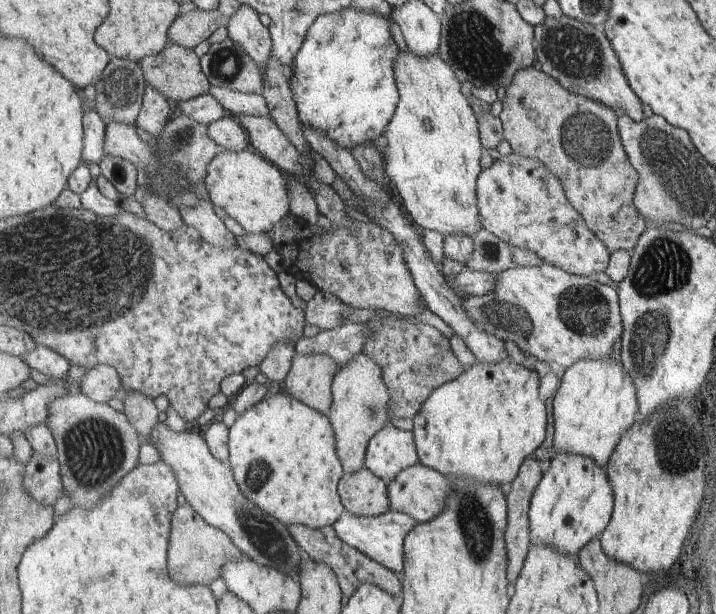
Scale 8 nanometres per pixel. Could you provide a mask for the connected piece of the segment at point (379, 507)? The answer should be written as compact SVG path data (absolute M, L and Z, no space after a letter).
M366 466L354 473L346 472L339 483L338 491L346 510L357 516L379 516L391 509L389 484Z

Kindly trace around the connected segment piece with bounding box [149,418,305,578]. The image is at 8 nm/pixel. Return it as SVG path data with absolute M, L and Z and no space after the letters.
M162 418L152 430L149 443L157 448L161 460L166 460L174 468L187 504L210 525L226 532L242 552L253 560L298 578L305 554L290 533L289 526L265 512L243 494L232 466L215 458L205 436L198 434L195 426L187 425L177 432L171 430Z

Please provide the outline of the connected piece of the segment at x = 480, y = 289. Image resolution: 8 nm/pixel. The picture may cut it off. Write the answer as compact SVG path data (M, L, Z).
M464 268L456 274L444 275L447 286L453 294L483 296L496 287L496 276L492 273L479 272Z

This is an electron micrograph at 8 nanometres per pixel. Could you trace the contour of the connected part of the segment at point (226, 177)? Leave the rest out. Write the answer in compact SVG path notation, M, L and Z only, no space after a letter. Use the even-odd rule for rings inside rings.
M249 147L241 152L221 151L208 164L205 185L214 206L231 216L239 231L268 233L290 214L285 177L282 169Z

